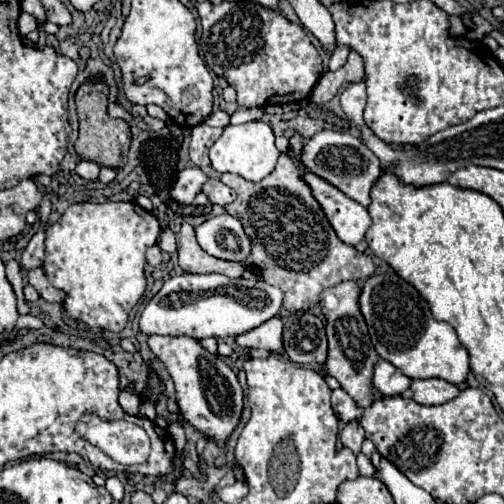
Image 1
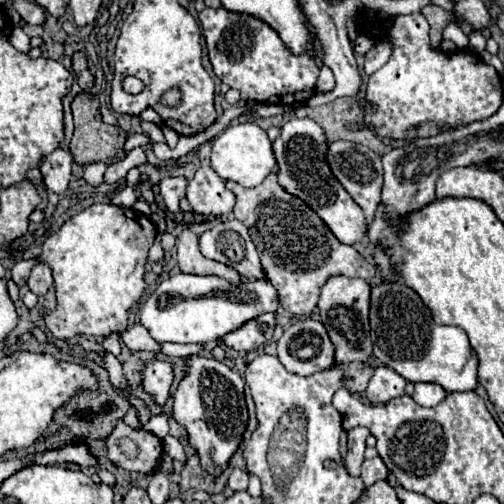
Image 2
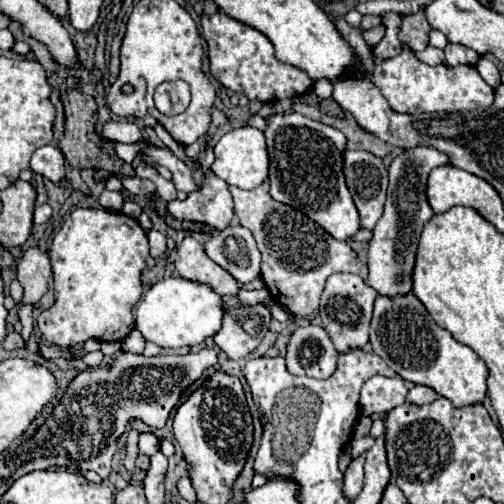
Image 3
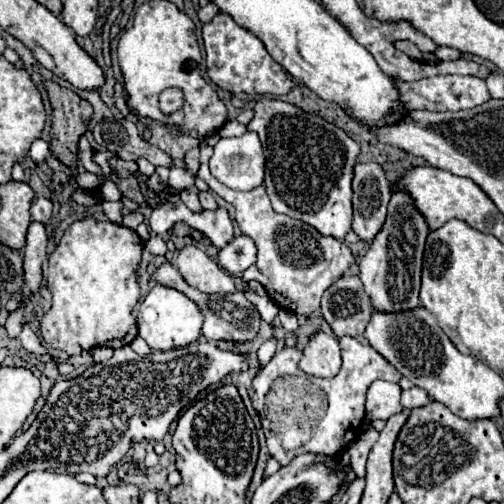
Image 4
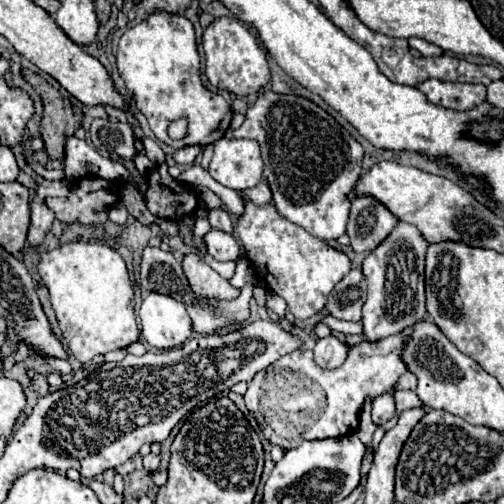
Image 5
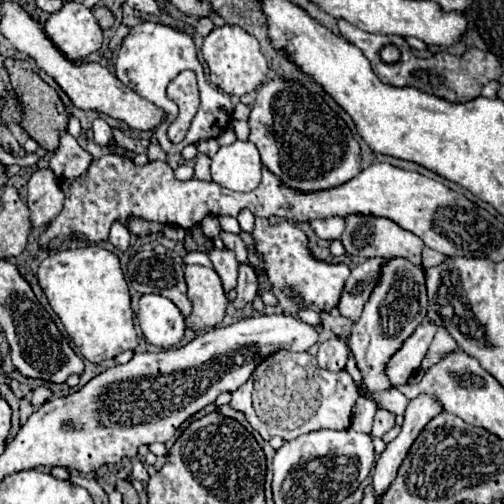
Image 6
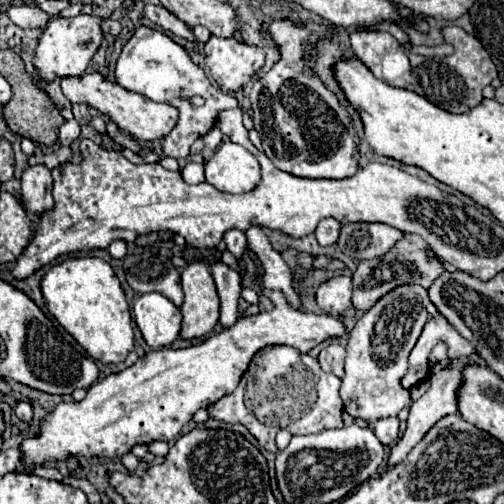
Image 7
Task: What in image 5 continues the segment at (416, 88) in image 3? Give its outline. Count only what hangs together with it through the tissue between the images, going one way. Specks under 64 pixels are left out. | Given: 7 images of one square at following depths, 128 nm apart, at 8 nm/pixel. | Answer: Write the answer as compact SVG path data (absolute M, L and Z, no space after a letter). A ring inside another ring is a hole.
M430 78L420 82L416 88L428 98L428 102L458 112L472 110L486 102L484 84L452 84L452 82Z

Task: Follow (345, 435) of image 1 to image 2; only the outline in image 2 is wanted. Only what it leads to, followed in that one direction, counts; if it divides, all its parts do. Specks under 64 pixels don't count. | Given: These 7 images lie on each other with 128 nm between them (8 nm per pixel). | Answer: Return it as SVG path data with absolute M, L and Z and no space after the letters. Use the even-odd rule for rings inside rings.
M360 428L348 432L348 456L344 460L348 472L352 476L360 476L360 466L364 462L364 448L366 448L366 438L370 432L360 432Z

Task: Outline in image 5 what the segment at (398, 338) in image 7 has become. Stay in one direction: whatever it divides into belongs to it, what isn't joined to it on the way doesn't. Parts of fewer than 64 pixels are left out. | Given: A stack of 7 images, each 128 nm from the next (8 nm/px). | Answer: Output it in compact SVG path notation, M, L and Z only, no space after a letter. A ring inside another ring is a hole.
M398 220L396 228L362 262L362 274L368 282L368 298L362 308L364 336L368 342L400 334L404 328L426 316L424 302L424 254L428 242L414 224ZM398 390L394 396L396 396L396 408L398 408L398 412L408 410L408 408L422 408L424 406L422 400L412 390L402 390L402 392Z

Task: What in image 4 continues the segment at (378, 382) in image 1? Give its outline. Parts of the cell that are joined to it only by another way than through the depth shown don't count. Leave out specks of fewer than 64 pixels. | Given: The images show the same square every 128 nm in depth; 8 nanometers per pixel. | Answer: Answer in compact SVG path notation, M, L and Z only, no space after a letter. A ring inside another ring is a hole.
M376 380L370 384L366 392L366 418L372 420L388 420L392 414L404 410L400 404L402 388L394 382Z

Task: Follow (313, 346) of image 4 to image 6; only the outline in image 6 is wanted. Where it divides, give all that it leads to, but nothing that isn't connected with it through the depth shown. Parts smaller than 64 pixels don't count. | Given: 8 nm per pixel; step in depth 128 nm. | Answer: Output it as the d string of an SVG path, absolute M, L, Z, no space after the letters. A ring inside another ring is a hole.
M330 338L320 344L316 358L318 358L318 364L326 370L344 370L348 360L348 348L342 340Z

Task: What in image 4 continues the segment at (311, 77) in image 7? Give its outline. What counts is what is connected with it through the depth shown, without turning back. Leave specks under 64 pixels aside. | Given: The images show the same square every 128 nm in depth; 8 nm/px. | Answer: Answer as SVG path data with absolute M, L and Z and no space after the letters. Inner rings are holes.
M260 98L254 106L254 118L248 124L248 130L258 132L264 154L266 154L266 192L270 196L272 208L280 214L288 214L296 220L302 220L314 226L320 234L344 240L352 228L352 176L354 164L360 154L360 146L338 126L326 122L316 114L308 114L288 102Z

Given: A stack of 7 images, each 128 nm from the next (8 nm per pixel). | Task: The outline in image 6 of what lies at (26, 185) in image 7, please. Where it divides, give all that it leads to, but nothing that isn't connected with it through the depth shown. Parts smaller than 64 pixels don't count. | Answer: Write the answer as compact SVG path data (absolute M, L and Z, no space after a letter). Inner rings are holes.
M50 168L36 170L28 180L28 208L32 226L50 224L62 208L64 192L58 186L58 178Z

